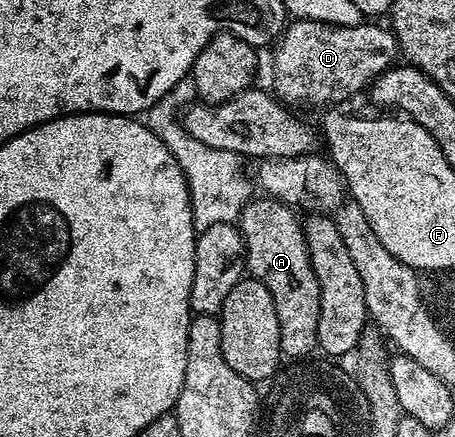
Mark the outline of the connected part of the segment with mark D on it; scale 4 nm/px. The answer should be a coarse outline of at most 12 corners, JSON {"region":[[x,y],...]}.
{"region":[[292,19],[280,101],[342,105],[396,63],[394,31]]}

